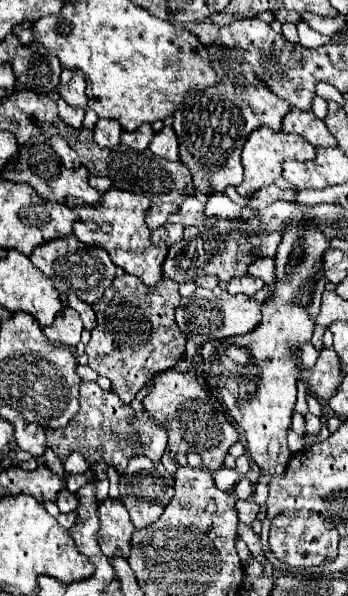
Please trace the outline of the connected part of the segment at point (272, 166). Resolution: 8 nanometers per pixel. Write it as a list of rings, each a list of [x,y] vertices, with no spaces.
[[[256,128],[252,132],[242,148],[242,164],[244,164],[244,180],[236,188],[242,196],[252,196],[258,192],[264,184],[272,184],[280,174],[282,174],[282,160],[284,158],[294,158],[300,162],[314,160],[316,148],[308,144],[302,136],[296,134],[286,134],[286,132],[272,132],[270,128]]]

